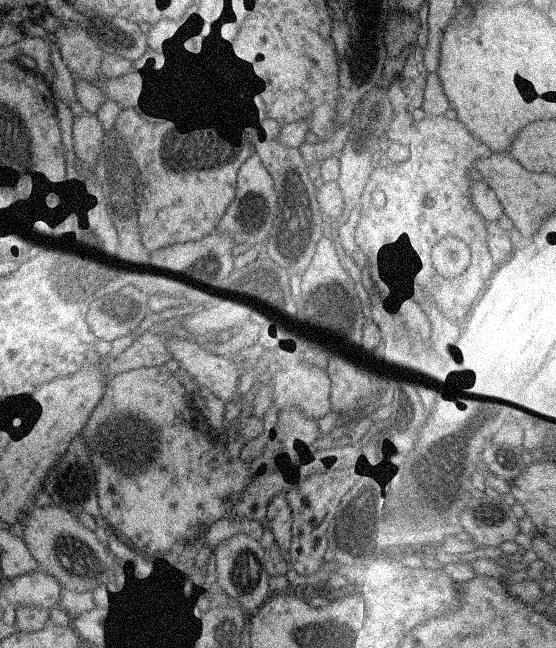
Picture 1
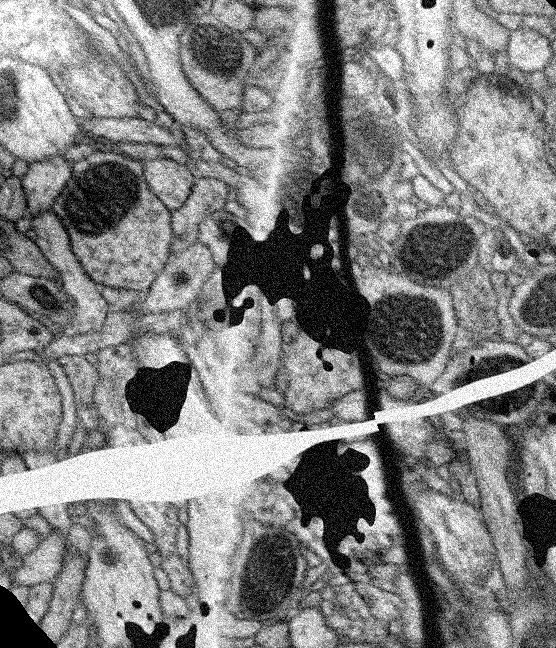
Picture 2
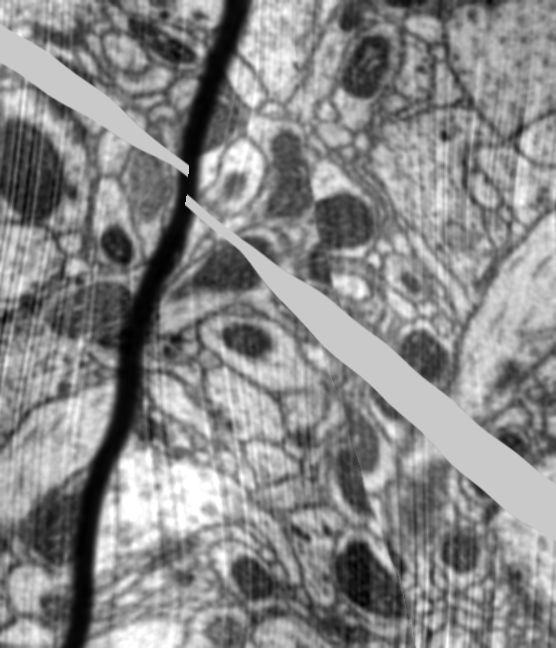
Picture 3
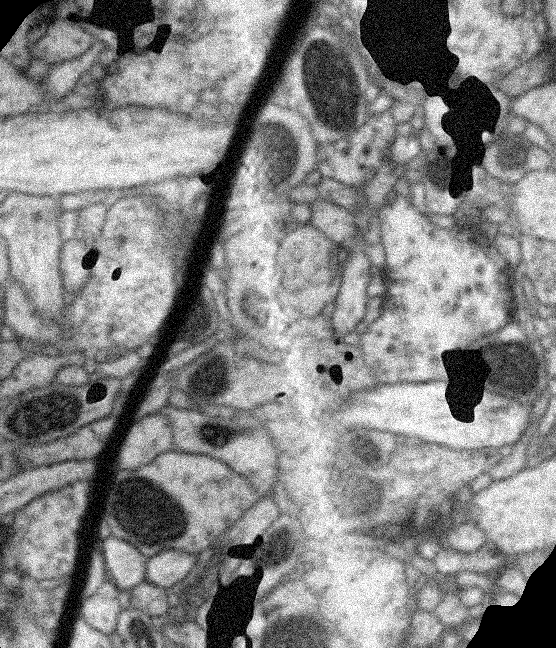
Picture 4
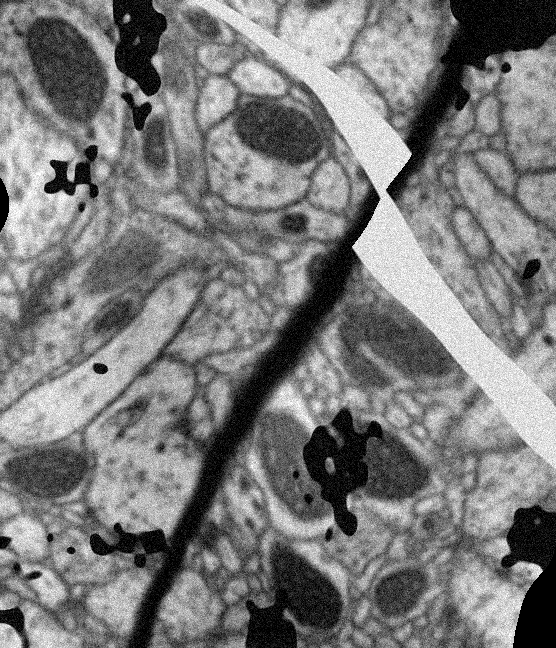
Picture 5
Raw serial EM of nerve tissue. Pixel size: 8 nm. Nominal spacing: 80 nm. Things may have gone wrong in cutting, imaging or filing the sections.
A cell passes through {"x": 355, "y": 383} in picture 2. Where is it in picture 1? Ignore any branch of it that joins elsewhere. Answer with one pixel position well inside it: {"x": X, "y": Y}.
{"x": 296, "y": 385}

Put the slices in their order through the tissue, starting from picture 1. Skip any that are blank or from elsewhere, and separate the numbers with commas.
1, 3, 4, 5, 2

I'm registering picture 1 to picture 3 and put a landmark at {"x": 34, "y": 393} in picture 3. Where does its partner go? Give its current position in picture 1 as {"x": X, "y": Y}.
{"x": 38, "y": 365}

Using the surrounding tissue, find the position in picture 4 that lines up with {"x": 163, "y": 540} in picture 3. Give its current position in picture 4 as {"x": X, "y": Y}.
{"x": 464, "y": 246}

